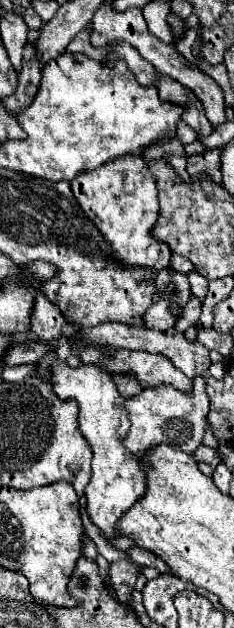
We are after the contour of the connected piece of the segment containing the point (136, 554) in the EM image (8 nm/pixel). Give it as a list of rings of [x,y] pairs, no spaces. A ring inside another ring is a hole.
[[[132,546],[132,548],[128,550],[128,554],[130,554],[130,558],[132,558],[134,562],[138,562],[138,564],[142,564],[142,566],[154,566],[154,568],[158,568],[160,572],[170,572],[168,566],[166,566],[164,562],[160,562],[158,556],[154,556],[152,552],[148,552],[148,550],[140,548],[140,546]]]

